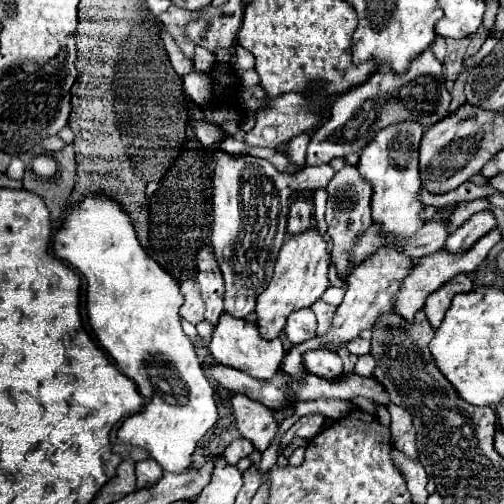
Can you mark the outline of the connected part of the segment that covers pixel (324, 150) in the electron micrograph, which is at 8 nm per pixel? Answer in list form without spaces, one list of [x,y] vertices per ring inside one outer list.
[[[430,48],[418,54],[404,74],[394,74],[390,68],[380,68],[364,84],[336,96],[330,108],[330,118],[312,134],[306,152],[306,166],[320,166],[338,156],[362,152],[364,144],[368,144],[380,128],[400,120],[414,120],[428,128],[448,114],[448,104],[450,94],[442,78],[442,64],[434,58]]]

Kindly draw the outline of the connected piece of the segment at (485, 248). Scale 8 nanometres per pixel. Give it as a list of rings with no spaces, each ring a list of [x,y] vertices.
[[[494,228],[494,230],[488,232],[482,240],[478,240],[468,252],[464,252],[464,254],[460,254],[460,256],[448,254],[448,252],[436,252],[436,254],[430,254],[430,256],[422,258],[422,260],[418,262],[418,266],[410,272],[410,276],[406,276],[406,280],[402,282],[402,286],[400,286],[400,290],[398,290],[396,298],[394,298],[394,312],[396,312],[398,316],[402,316],[404,320],[414,322],[414,314],[424,306],[426,298],[428,298],[434,290],[438,290],[442,284],[446,284],[448,280],[452,280],[456,274],[474,272],[474,270],[486,260],[486,254],[490,252],[490,248],[492,248],[494,244],[498,244],[500,240],[502,240],[502,236],[500,236],[500,232]]]

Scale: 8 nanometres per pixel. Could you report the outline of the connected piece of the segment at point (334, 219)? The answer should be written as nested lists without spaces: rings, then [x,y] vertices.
[[[346,164],[340,172],[334,174],[334,178],[328,182],[326,190],[332,192],[332,196],[328,198],[328,204],[326,204],[328,234],[332,236],[332,242],[334,242],[332,258],[334,258],[336,270],[340,274],[348,274],[352,270],[352,264],[348,262],[348,252],[356,244],[356,238],[372,224],[372,208],[370,208],[372,184],[366,178],[360,176],[360,172],[358,172],[356,166]]]

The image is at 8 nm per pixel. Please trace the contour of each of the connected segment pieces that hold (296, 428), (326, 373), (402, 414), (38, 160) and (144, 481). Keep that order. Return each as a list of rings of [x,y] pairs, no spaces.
[[[310,414],[310,416],[300,418],[300,420],[298,420],[292,428],[288,428],[286,434],[280,438],[280,442],[278,442],[278,454],[284,452],[284,448],[290,444],[290,440],[292,440],[294,436],[300,436],[300,438],[304,438],[304,440],[312,440],[312,436],[316,436],[316,434],[322,430],[324,422],[326,422],[326,418],[320,416],[320,414]]]
[[[324,350],[308,352],[308,356],[304,356],[304,364],[310,374],[316,374],[324,380],[342,378],[342,358],[334,352],[324,352]]]
[[[390,404],[388,412],[392,416],[392,446],[402,450],[406,456],[410,458],[418,458],[418,450],[416,446],[416,432],[414,432],[414,424],[412,424],[412,416],[400,408]]]
[[[36,156],[32,162],[32,172],[40,178],[54,178],[56,176],[56,160],[52,156]]]
[[[142,460],[136,464],[136,476],[138,476],[138,488],[148,488],[162,478],[162,468],[160,464],[156,464],[156,460]]]

